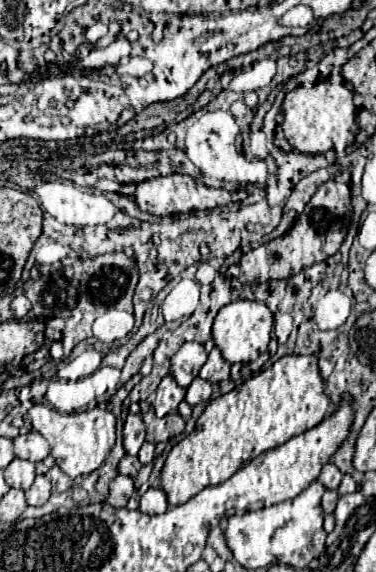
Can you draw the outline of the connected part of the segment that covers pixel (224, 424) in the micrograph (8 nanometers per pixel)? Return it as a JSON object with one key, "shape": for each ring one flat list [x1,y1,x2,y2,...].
{"shape":[[291,354,291,356,279,358,269,368,253,376,251,380,211,400,207,408,203,410,203,414,199,416,195,430,189,436,185,436,179,444,173,446,161,470,161,486,167,492,169,504,171,506,185,504,189,498,193,498,203,488,229,480,239,468,243,468,247,462,251,462,261,452,267,452,279,444,285,444,289,438,317,426,325,418,327,410,329,410,329,398,323,392,323,378,317,368,317,356,313,354,293,356]]}

